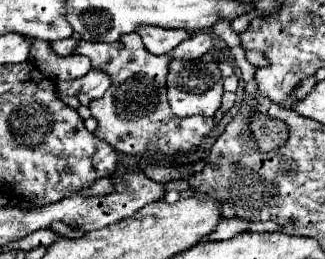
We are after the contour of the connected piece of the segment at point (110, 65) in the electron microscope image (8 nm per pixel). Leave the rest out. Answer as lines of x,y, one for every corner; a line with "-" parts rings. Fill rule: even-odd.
128,33
122,35
116,43
80,41
80,47
76,51
80,55
88,55
92,67
108,73
112,79
108,93
90,103
92,117
98,121
98,127
94,131
98,139
104,139
128,157
162,153
168,159
190,159
210,137
214,123
208,123
206,117
194,115
178,119
176,115
172,115
166,97
166,75
170,57
148,53
148,49
144,49
140,41
140,35

